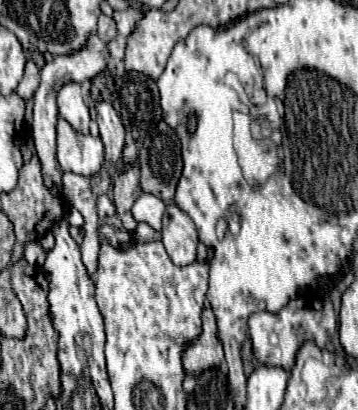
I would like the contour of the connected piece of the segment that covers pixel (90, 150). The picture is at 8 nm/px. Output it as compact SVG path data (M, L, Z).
M58 117L56 133L56 159L62 171L72 171L86 177L100 171L104 161L104 147L100 137L92 137L90 133L74 133L72 125L62 117Z

